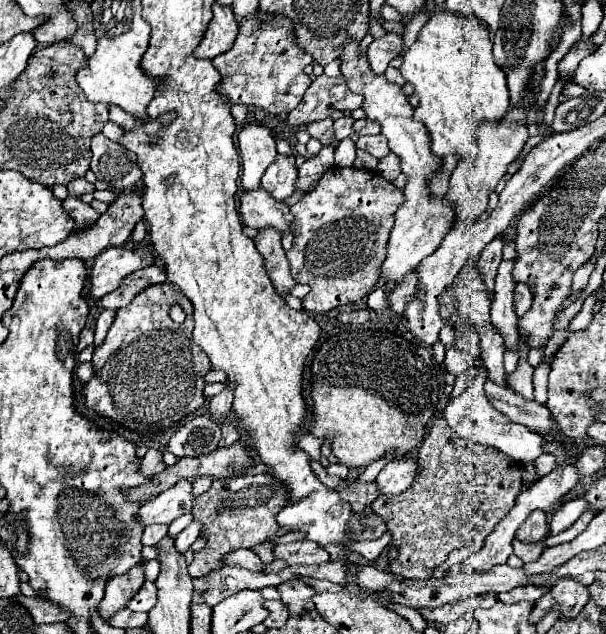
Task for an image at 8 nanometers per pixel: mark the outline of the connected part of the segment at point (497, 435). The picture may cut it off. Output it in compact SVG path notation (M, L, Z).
M478 361L470 367L474 369L474 375L468 383L468 387L454 399L448 401L446 409L444 409L444 419L454 427L454 431L462 437L462 439L470 439L470 441L478 441L482 445L492 445L496 449L500 449L502 453L518 459L522 465L532 465L542 453L546 453L548 441L544 435L530 431L528 427L520 425L520 423L512 423L506 415L502 415L500 411L496 411L484 393L484 383L486 383L486 369L478 367Z

